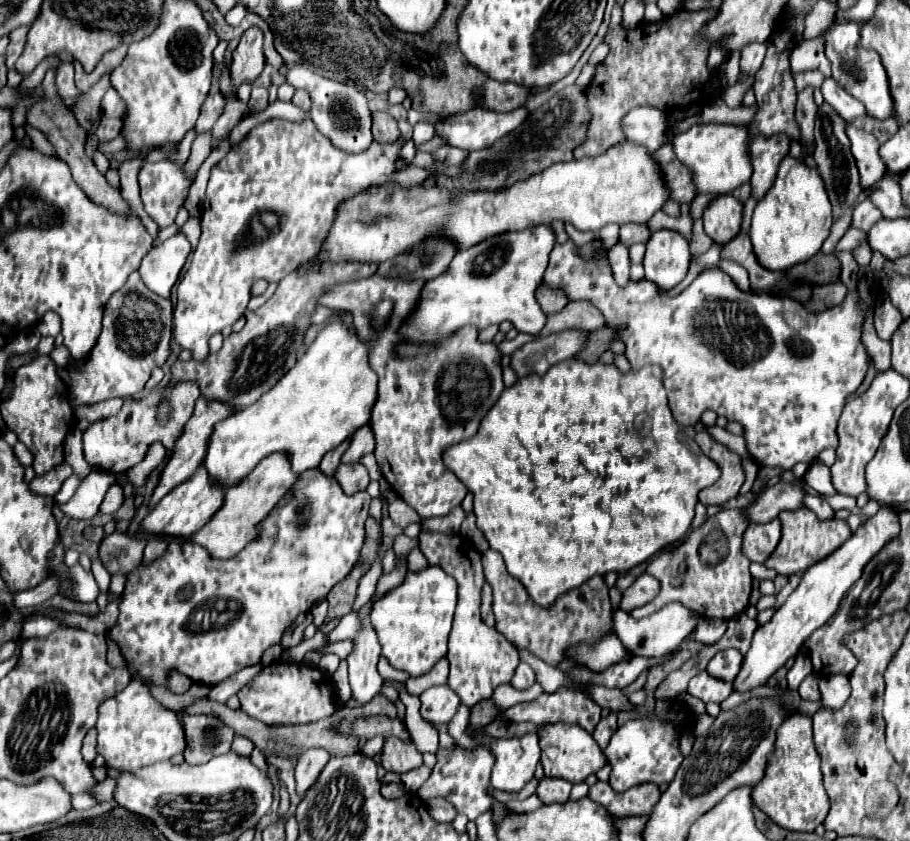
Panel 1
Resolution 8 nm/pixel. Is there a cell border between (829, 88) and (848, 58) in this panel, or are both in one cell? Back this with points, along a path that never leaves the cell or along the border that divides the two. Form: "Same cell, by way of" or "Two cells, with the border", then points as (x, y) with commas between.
Two cells, with the border (832, 77), (841, 88), (844, 88), (849, 94), (852, 94), (865, 105), (869, 117)

